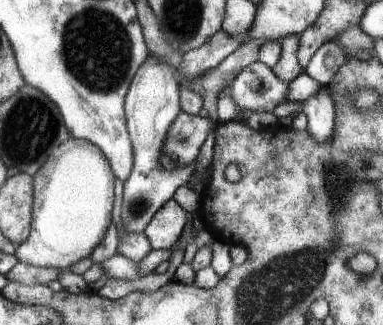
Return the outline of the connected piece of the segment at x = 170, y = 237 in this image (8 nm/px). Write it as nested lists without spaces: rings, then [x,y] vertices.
[[[173,198],[162,205],[144,230],[154,249],[162,250],[176,245],[188,220],[186,213]]]

